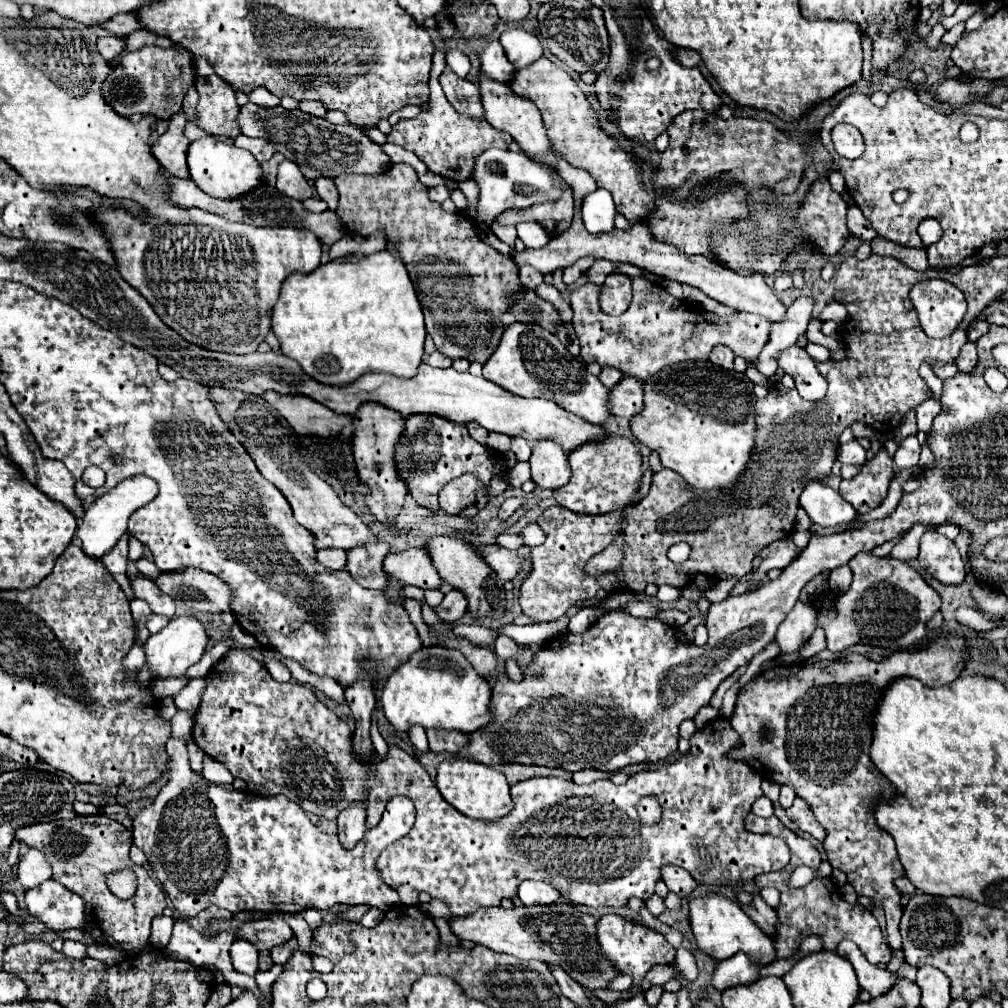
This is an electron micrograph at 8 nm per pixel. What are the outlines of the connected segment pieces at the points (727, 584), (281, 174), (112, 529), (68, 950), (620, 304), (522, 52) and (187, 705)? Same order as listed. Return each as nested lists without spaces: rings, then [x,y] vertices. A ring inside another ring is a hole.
[[[729,578],[729,580],[719,580],[719,584],[715,586],[715,588],[711,588],[711,590],[707,590],[705,592],[705,598],[709,600],[709,602],[723,602],[729,594],[731,594],[731,590],[733,590],[733,586],[737,584],[737,578]]]
[[[283,160],[279,164],[277,190],[291,196],[291,198],[295,198],[295,200],[305,200],[305,198],[311,198],[311,194],[313,194],[313,188],[301,176],[297,164],[293,164],[291,160]]]
[[[131,476],[127,480],[123,480],[121,484],[117,484],[117,488],[113,488],[113,492],[107,492],[103,496],[99,496],[83,514],[83,518],[79,518],[79,526],[75,532],[75,540],[79,542],[81,550],[91,556],[91,558],[101,558],[107,552],[113,550],[113,546],[117,544],[117,540],[127,532],[127,520],[129,516],[145,506],[147,502],[151,502],[157,496],[157,484],[147,478],[147,476]]]
[[[65,940],[65,944],[63,944],[63,954],[67,958],[85,958],[85,952],[87,952],[87,946],[81,942]]]
[[[617,272],[609,274],[605,284],[603,284],[599,304],[601,304],[601,310],[605,314],[613,314],[613,316],[623,314],[631,304],[631,280],[629,280],[629,276],[623,276]]]
[[[507,28],[499,36],[499,42],[505,48],[509,62],[513,62],[517,70],[529,66],[533,60],[537,60],[543,54],[539,38],[535,34],[525,32],[523,28]]]
[[[193,678],[187,688],[183,688],[173,700],[175,700],[175,706],[179,710],[185,710],[185,712],[195,712],[197,710],[197,704],[201,700],[201,688],[205,688],[205,680],[203,678]]]

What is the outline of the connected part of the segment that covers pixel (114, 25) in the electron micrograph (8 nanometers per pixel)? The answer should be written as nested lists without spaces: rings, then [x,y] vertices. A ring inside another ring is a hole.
[[[131,12],[131,14],[115,14],[113,20],[109,18],[109,22],[103,22],[103,24],[99,24],[99,26],[101,26],[103,30],[111,32],[111,34],[117,34],[119,38],[125,38],[125,36],[129,36],[131,32],[143,28],[143,26],[133,18],[133,12]]]

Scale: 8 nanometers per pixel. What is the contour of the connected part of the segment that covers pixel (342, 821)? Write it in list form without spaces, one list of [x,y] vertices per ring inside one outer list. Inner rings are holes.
[[[357,800],[351,802],[345,810],[341,810],[341,814],[337,816],[337,824],[339,824],[339,840],[341,844],[345,844],[347,848],[353,848],[353,844],[359,840],[359,836],[363,836],[365,832],[365,800]]]

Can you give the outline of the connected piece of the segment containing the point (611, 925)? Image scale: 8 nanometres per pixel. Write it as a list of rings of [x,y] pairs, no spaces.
[[[603,914],[597,920],[597,944],[601,948],[601,954],[611,962],[611,966],[619,974],[627,974],[633,978],[633,984],[629,988],[631,994],[641,994],[641,982],[645,974],[655,966],[655,964],[671,964],[675,960],[675,948],[665,940],[663,934],[637,924],[625,916],[619,914]]]

